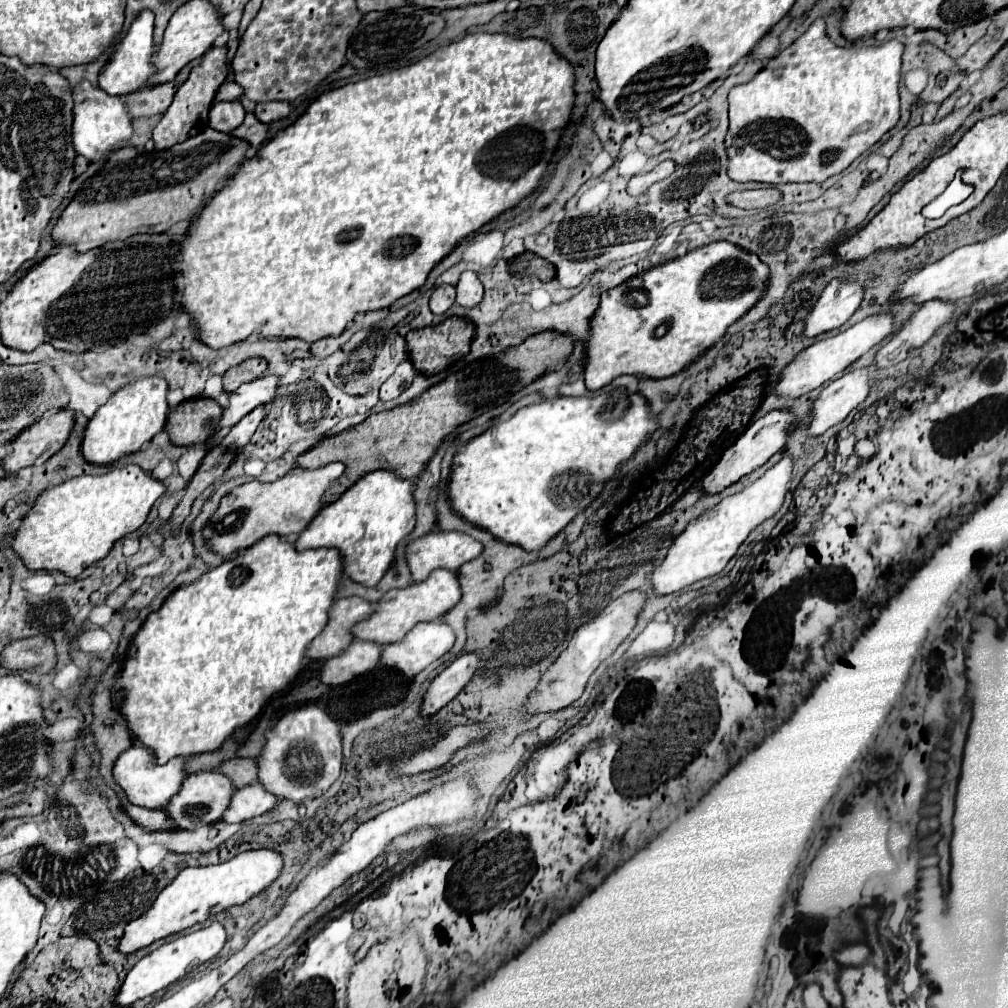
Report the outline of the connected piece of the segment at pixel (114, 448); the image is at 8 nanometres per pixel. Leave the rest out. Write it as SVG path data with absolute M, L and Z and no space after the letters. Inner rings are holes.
M162 377L138 379L134 385L118 389L88 421L82 437L80 451L88 463L94 465L112 465L126 455L136 453L144 443L148 443L158 431L164 429L168 403L166 403L168 385Z

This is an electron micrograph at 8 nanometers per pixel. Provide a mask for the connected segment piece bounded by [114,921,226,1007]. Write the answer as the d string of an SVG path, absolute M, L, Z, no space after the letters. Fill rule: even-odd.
M214 921L212 925L208 925L204 929L198 929L194 933L182 935L182 937L170 941L170 943L164 943L160 949L156 949L150 955L146 955L144 959L140 959L128 971L120 991L114 997L114 1007L128 1007L128 1005L132 1005L138 999L144 999L144 997L154 995L156 991L168 987L170 983L178 981L180 977L190 973L194 967L198 967L204 961L216 957L220 953L220 949L224 947L224 943L226 943L226 931L224 931L224 927L218 921Z

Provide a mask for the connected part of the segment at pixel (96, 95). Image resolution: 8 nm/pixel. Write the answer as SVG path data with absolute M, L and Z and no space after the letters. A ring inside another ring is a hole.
M80 81L74 89L74 149L78 155L84 155L88 161L98 161L108 157L114 149L126 145L132 137L132 119L126 113L124 101L116 95L106 95L100 87L94 87L90 81Z

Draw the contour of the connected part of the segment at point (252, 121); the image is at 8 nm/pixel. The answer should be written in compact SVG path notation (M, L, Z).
M246 113L242 125L238 129L234 129L230 135L238 137L238 139L244 139L244 141L250 141L252 147L262 147L266 143L268 125L260 123L252 113Z

